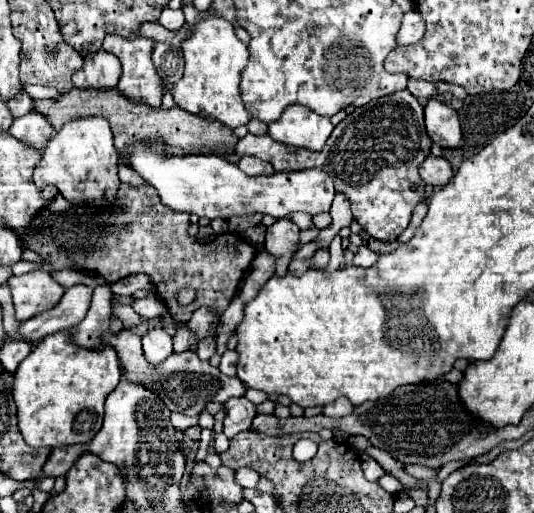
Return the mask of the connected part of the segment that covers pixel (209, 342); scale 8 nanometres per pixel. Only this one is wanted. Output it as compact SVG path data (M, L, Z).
M203 338L197 342L197 356L201 360L209 360L215 354L215 338Z

